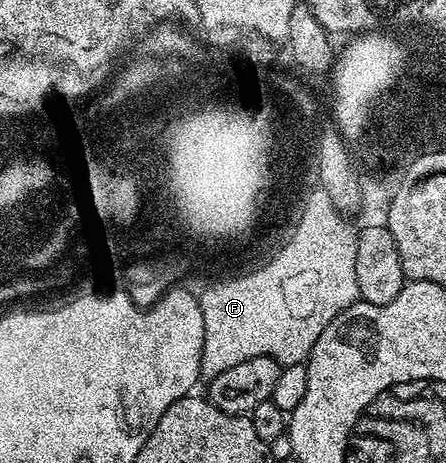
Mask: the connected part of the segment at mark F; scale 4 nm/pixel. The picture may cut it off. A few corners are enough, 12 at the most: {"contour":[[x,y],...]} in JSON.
{"contour":[[317,190],[286,247],[205,296],[201,378],[300,366],[359,301],[358,227]]}

